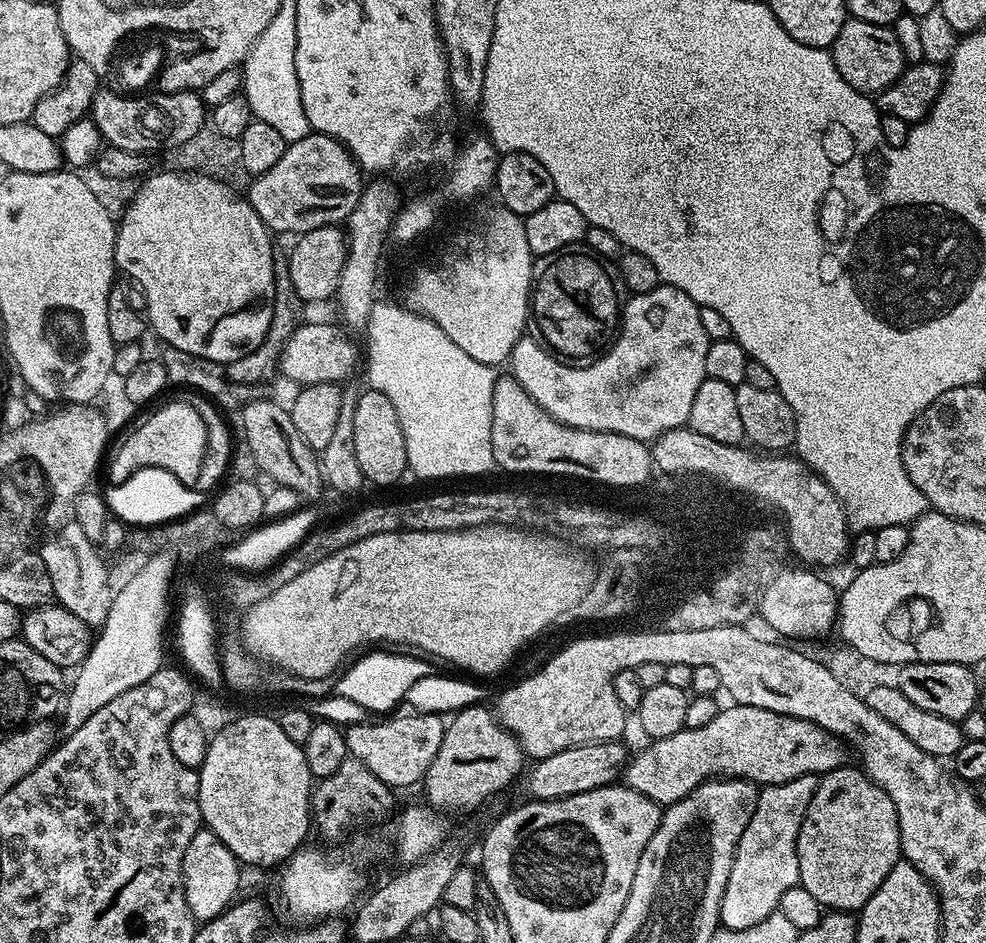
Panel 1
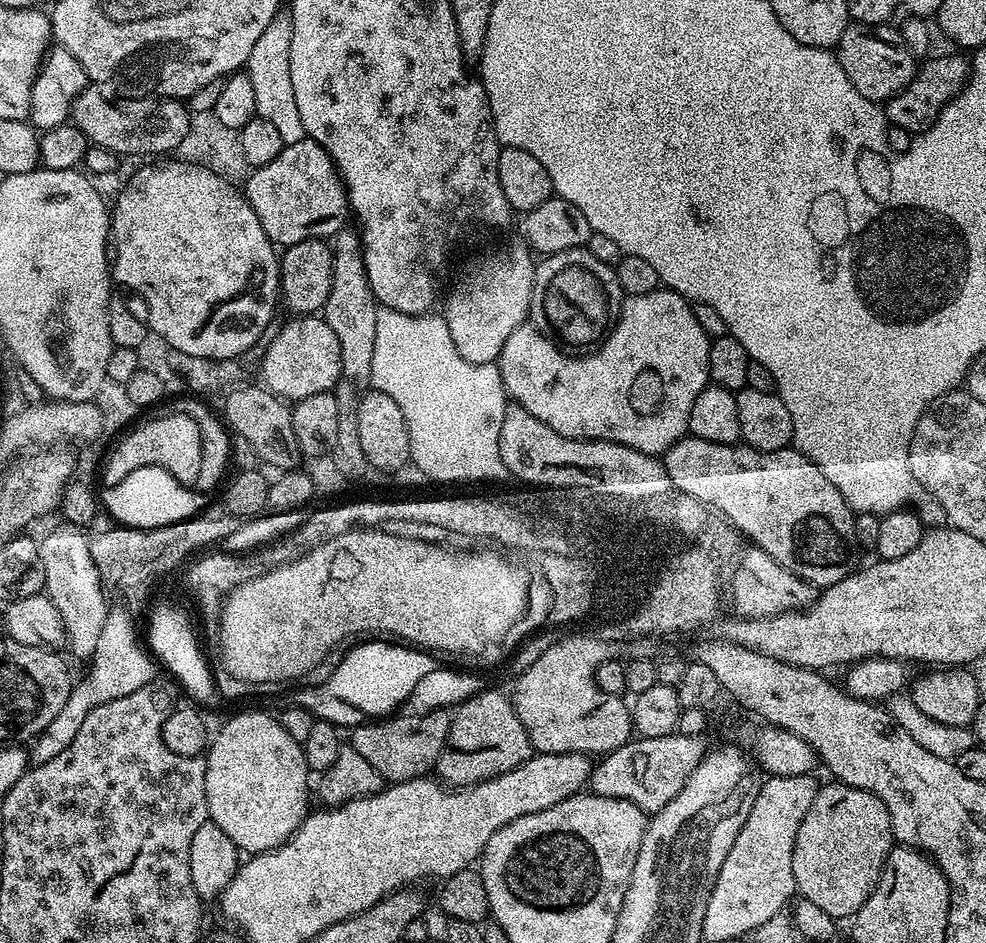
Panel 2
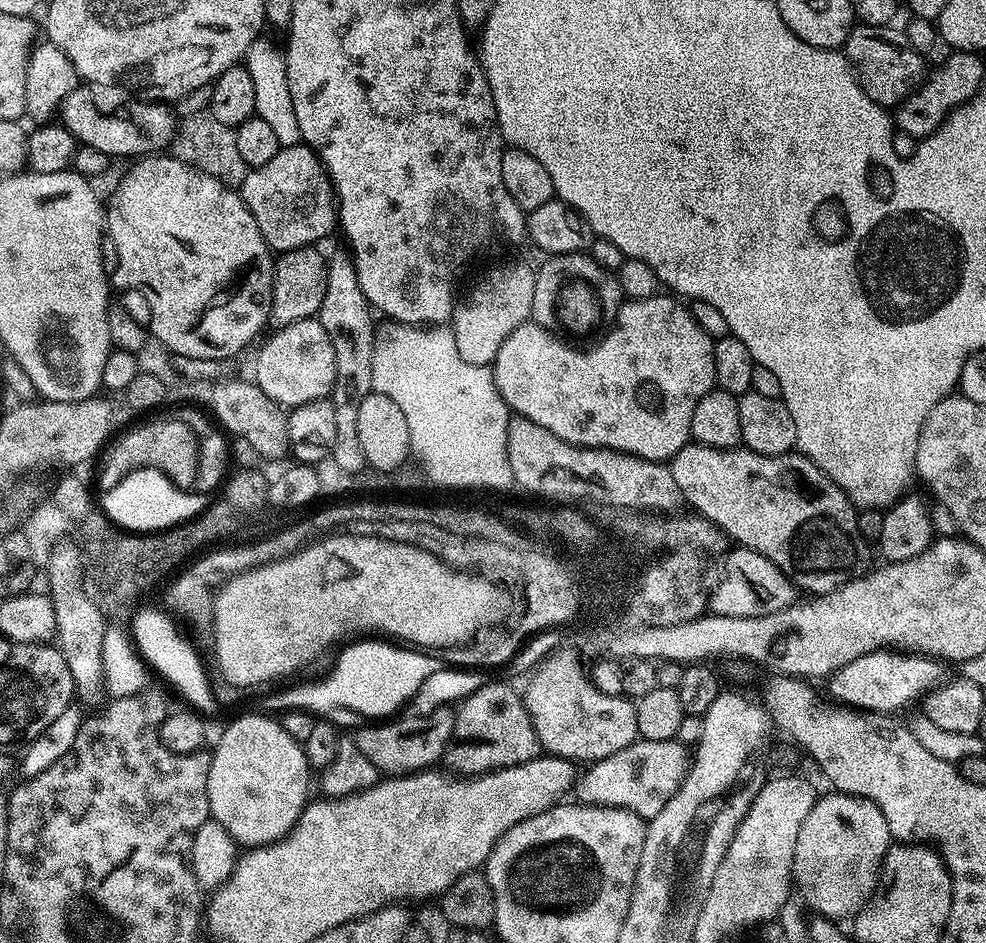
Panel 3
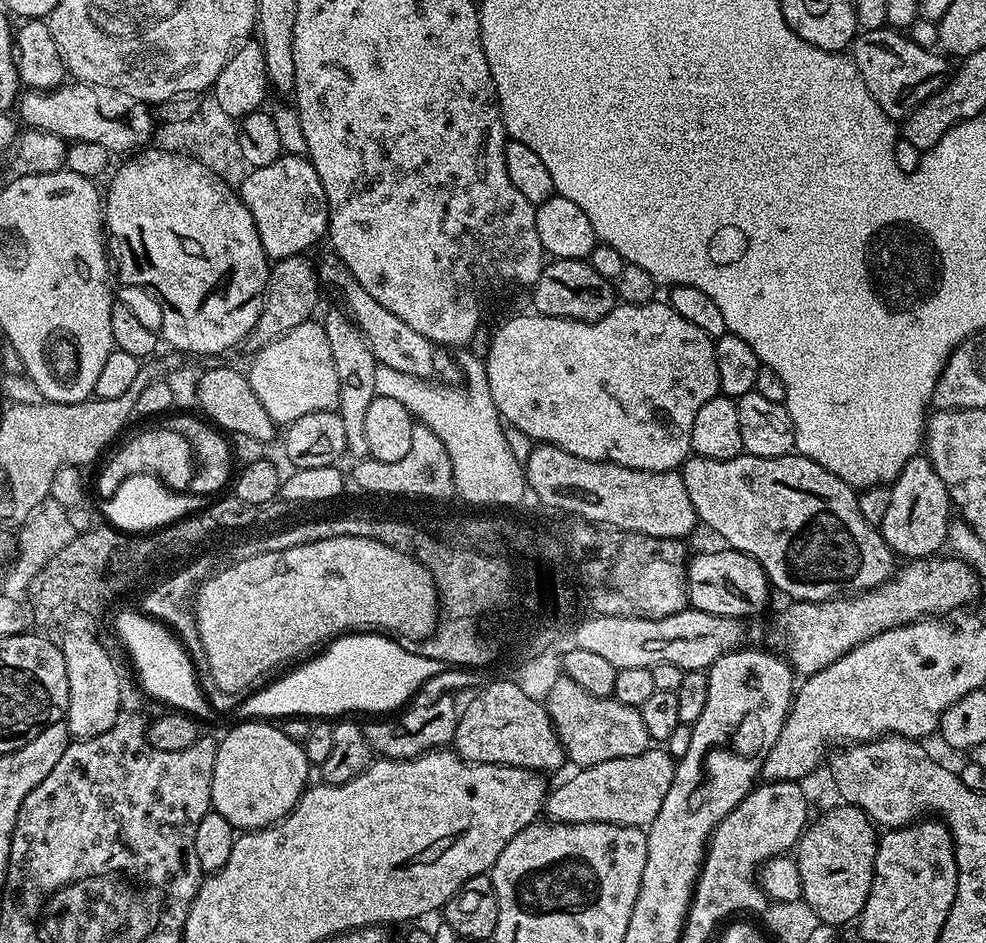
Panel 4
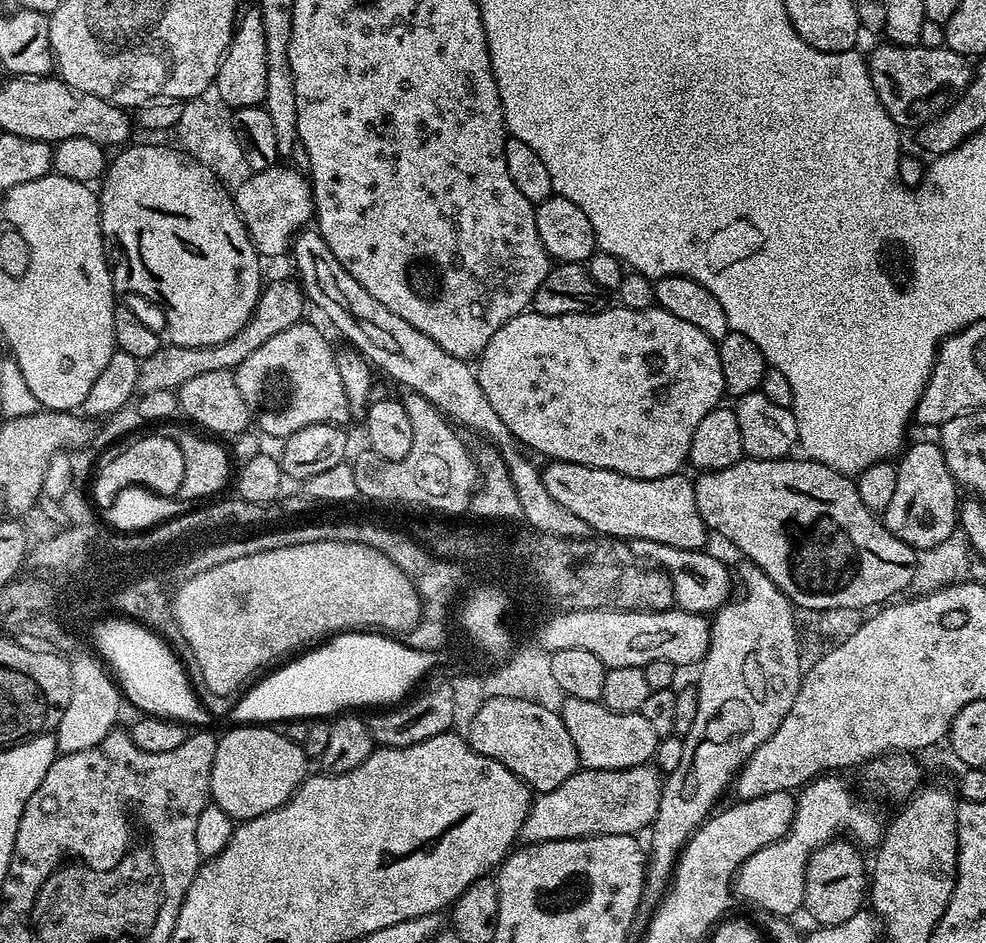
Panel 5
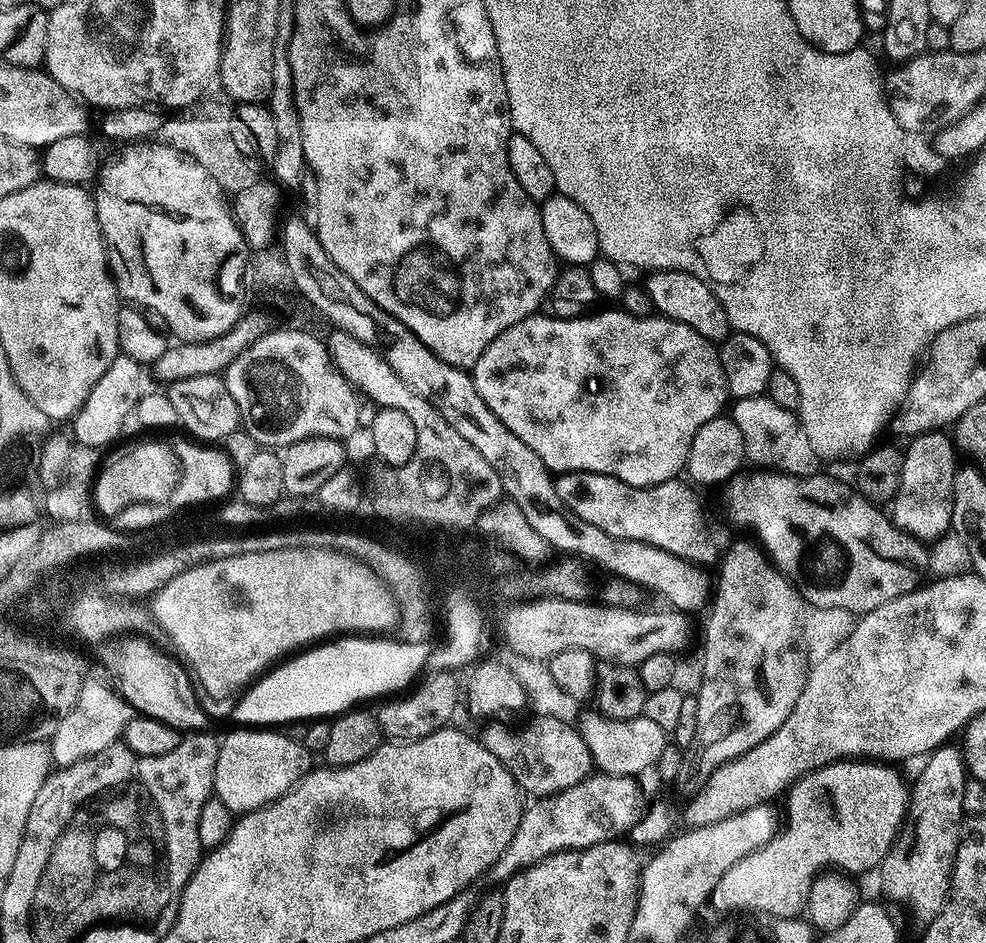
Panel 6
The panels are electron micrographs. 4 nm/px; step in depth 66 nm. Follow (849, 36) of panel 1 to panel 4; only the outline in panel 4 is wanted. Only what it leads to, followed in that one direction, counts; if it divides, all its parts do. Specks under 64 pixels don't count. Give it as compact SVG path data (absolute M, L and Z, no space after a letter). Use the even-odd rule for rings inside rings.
M891 26L861 31L850 45L850 59L862 74L874 102L896 122L903 121L923 100L940 91L950 72L949 61L939 51L918 46Z

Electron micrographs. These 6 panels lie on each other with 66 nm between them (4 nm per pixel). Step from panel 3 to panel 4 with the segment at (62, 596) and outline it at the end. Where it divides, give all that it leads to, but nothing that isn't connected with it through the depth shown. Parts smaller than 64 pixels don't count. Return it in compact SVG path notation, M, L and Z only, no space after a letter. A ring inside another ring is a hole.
M80 628L77 632L71 632L62 640L66 678L70 682L66 723L69 737L85 740L110 730L110 726L114 726L114 722L120 717L120 672L116 669L111 654L100 645L99 638L90 629Z

